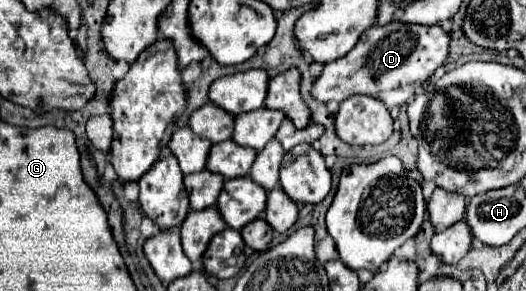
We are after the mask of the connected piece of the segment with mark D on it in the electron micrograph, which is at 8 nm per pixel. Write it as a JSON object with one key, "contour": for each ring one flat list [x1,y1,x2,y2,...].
{"contour":[[388,23,388,25,374,25,370,31,362,33,362,39,356,43,354,51,346,55,346,59,338,59,338,63,324,65,320,77,312,87,312,97,328,103,328,101,344,101,350,95,372,95,386,103,388,109,406,105,410,97,416,95,418,89,430,79,430,75,448,61,450,55,450,33,444,31,440,25,406,25,406,23]]}

